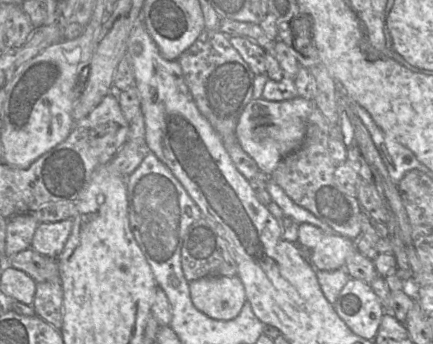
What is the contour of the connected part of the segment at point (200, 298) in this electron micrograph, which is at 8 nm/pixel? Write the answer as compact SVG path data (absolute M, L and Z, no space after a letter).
M236 276L203 277L189 282L194 306L210 318L232 320L246 301L245 288Z

